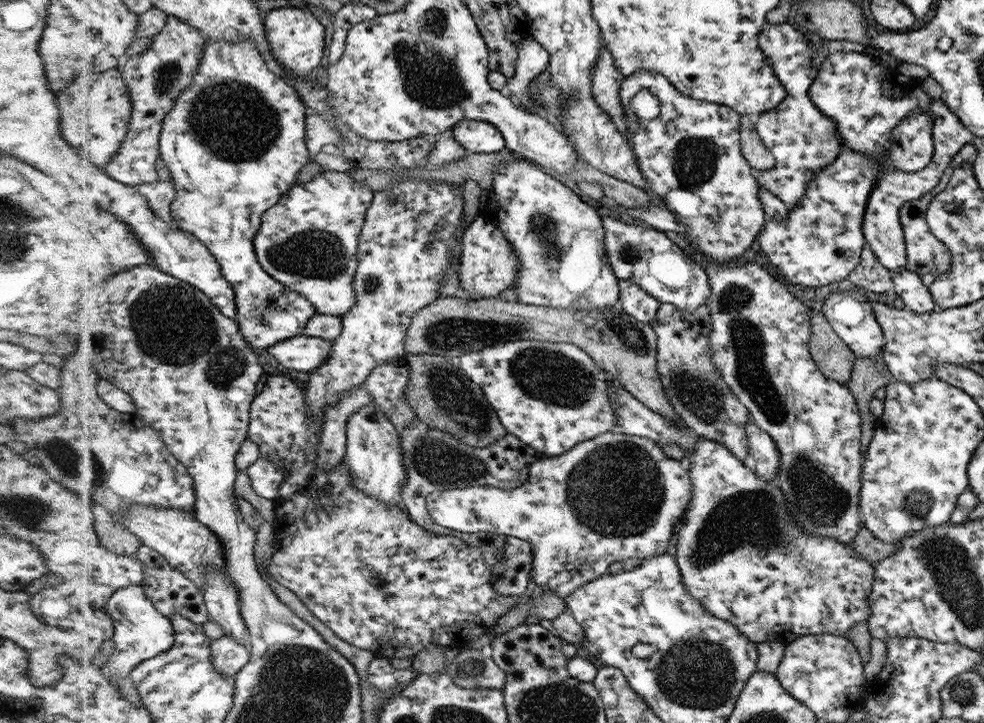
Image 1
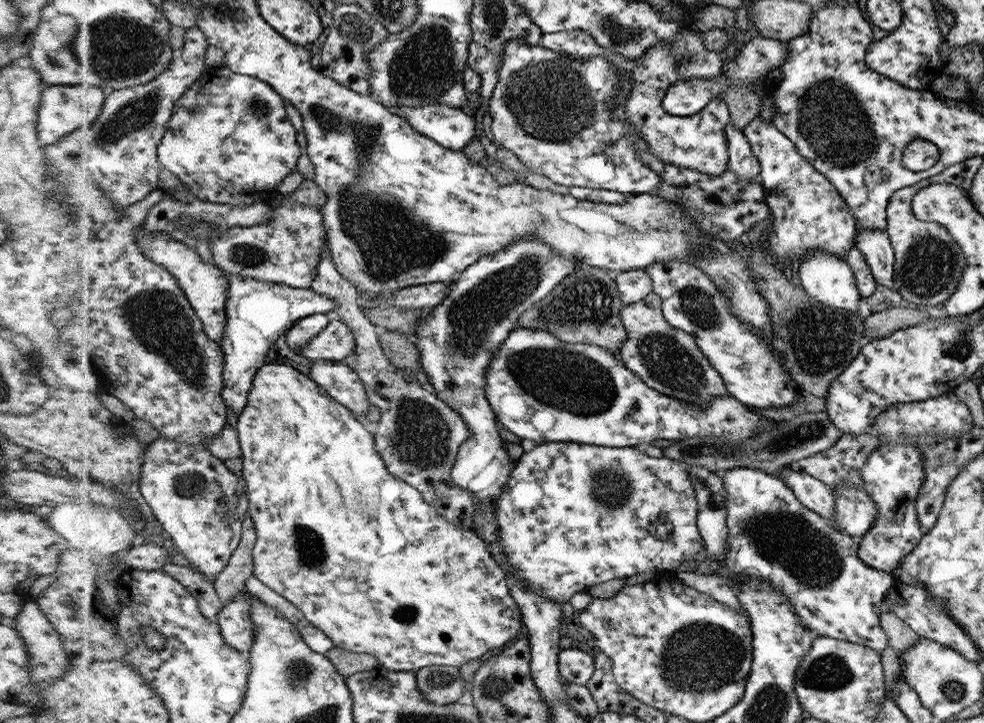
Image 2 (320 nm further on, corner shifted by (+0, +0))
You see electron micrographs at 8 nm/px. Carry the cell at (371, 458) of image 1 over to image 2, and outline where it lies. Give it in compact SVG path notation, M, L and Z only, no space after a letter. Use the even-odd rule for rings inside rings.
M319 360L312 366L311 377L348 410L360 416L365 415L370 406L369 398L362 379L352 367L342 362Z

